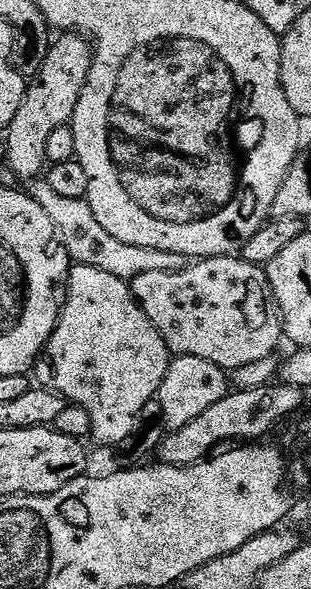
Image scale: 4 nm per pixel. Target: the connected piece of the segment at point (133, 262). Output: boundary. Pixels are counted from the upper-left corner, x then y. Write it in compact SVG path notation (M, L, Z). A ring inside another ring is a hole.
M45 181L31 184L30 194L33 199L46 209L46 217L54 221L54 229L66 249L69 260L77 267L102 269L102 273L110 273L110 277L118 277L131 281L134 277L142 277L142 273L174 273L189 270L189 256L182 253L170 253L162 249L150 249L138 245L126 245L126 241L118 241L118 237L110 237L102 225L98 225L98 217L90 209L87 198L75 199L62 197L54 193Z

